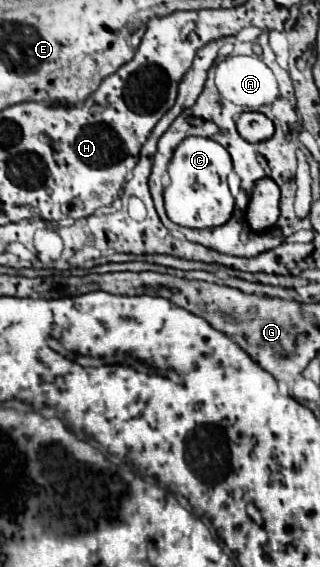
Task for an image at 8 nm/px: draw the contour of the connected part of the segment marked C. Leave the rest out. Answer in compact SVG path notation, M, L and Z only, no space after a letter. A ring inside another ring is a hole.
M190 136L176 148L170 164L168 174L170 178L180 178L182 182L170 182L170 186L164 190L164 204L170 220L174 220L180 226L188 228L214 228L228 222L234 210L234 196L228 188L228 174L232 172L232 160L224 146L210 138L202 136ZM176 186L184 190L176 190Z

